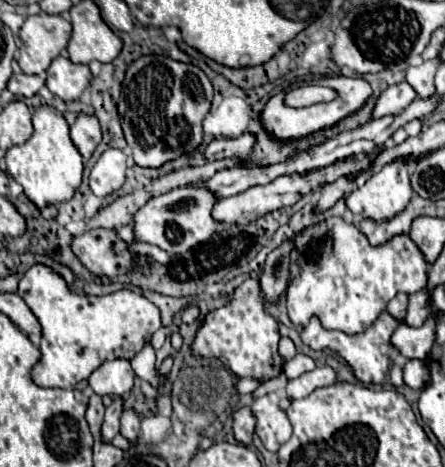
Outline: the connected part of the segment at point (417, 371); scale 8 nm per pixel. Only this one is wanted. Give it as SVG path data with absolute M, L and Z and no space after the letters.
M407 360L403 366L403 380L413 390L423 390L429 380L429 368L425 360Z

